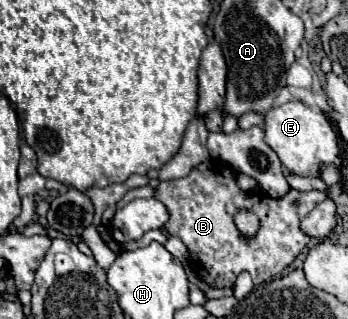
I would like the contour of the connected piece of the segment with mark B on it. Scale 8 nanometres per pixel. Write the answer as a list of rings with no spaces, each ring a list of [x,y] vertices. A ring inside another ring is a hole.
[[[204,161],[182,179],[162,181],[156,189],[156,199],[168,207],[170,219],[164,227],[188,247],[196,265],[196,275],[210,287],[222,289],[232,287],[240,271],[250,271],[254,283],[270,281],[274,275],[282,273],[308,245],[310,237],[300,229],[300,221],[324,199],[324,193],[290,189],[280,199],[270,199],[268,195],[260,197],[252,191],[244,193],[238,189],[236,175],[228,165],[220,161]],[[238,209],[256,213],[260,223],[264,223],[254,237],[244,237],[238,231],[234,223],[234,213]]]

